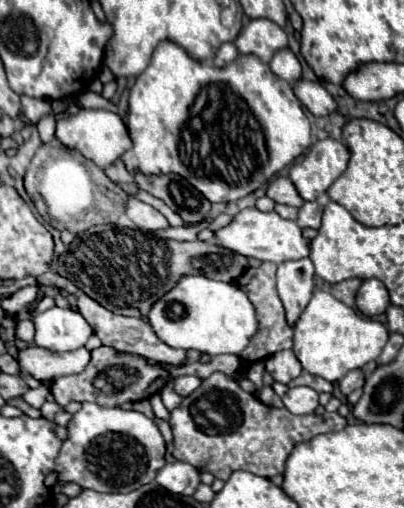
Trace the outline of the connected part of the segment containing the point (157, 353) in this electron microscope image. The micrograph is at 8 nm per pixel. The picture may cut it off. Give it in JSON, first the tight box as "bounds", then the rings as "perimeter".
{"bounds":[77,292,187,366],"perimeter":[[[77,292],[77,308],[81,312],[81,316],[91,324],[93,332],[97,334],[97,338],[105,344],[111,346],[119,352],[129,352],[129,354],[139,354],[143,358],[153,358],[157,362],[167,362],[173,366],[187,366],[182,364],[181,360],[185,358],[185,350],[179,348],[169,348],[167,344],[163,344],[151,328],[147,318],[129,318],[129,316],[119,316],[109,312],[107,308],[103,308],[101,304],[97,304],[93,298],[85,296],[85,292]]]}

